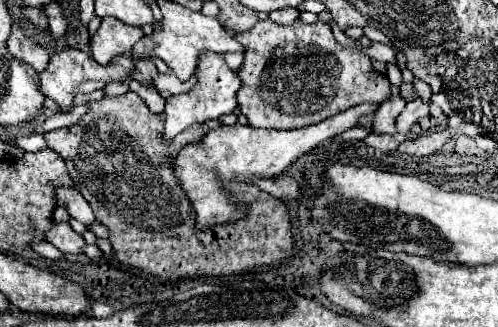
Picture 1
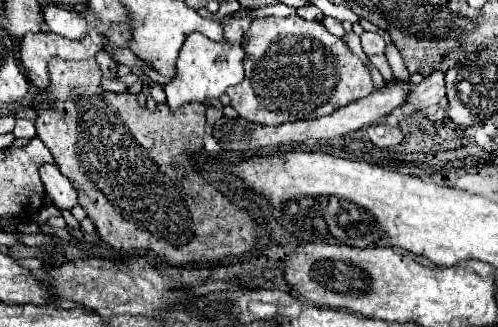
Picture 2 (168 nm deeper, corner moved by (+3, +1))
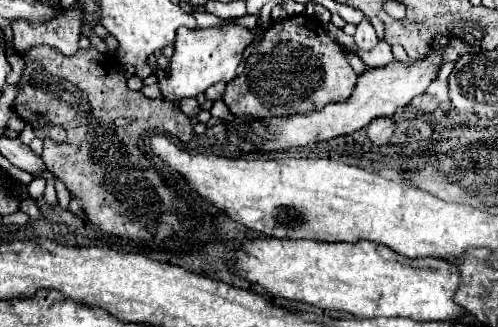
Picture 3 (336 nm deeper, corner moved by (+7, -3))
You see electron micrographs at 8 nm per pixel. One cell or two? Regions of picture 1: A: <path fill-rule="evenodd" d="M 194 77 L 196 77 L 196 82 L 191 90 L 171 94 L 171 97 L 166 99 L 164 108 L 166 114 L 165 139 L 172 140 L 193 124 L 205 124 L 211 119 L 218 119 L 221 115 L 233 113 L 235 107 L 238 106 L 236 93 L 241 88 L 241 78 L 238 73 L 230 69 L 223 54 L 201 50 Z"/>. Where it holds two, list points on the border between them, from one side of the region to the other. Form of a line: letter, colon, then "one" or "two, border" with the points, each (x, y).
A: one

